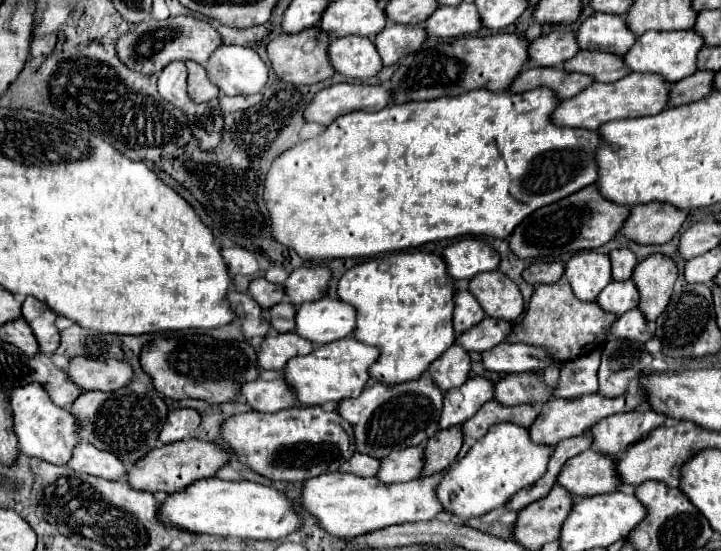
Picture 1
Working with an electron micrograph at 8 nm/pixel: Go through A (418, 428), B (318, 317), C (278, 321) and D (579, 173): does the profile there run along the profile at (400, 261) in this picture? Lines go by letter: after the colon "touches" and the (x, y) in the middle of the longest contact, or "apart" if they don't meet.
A: touches (396, 384)
B: touches (353, 308)
C: apart
D: touches (383, 253)

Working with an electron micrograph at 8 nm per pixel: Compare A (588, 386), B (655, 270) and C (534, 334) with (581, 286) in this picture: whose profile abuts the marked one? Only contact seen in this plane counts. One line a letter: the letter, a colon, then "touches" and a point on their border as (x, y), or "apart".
A: apart
B: apart
C: touches (574, 294)

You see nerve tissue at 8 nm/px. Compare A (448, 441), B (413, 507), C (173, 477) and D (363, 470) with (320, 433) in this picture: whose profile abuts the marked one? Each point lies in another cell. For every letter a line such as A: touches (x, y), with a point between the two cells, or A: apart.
A: apart
B: touches (320, 474)
C: touches (227, 448)
D: touches (346, 460)

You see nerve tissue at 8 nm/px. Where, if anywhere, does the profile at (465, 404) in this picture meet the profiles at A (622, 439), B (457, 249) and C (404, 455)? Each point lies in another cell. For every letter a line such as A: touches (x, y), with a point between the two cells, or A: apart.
A: apart
B: apart
C: apart

